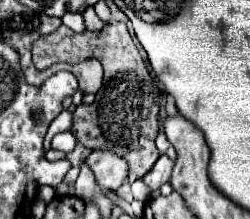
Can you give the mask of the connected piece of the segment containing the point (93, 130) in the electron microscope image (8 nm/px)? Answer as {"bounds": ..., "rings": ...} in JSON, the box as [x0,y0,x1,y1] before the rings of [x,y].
{"bounds":[33,23,161,183],"rings":[[[107,23],[97,33],[73,33],[61,25],[57,31],[33,43],[33,63],[37,69],[47,69],[57,61],[79,63],[97,59],[103,65],[103,87],[91,105],[79,105],[73,113],[73,135],[89,149],[109,149],[129,163],[129,183],[143,179],[159,159],[155,137],[159,133],[161,89],[155,85],[139,49],[135,47],[125,23]]]}

